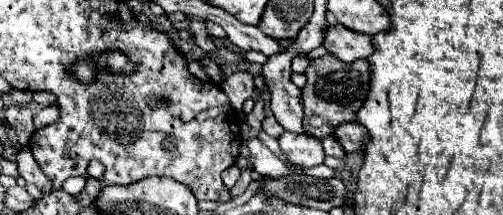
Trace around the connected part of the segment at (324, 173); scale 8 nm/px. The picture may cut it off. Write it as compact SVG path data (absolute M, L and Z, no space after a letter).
M324 164L316 166L316 168L302 168L302 174L308 174L312 178L330 179L333 177L334 170Z

